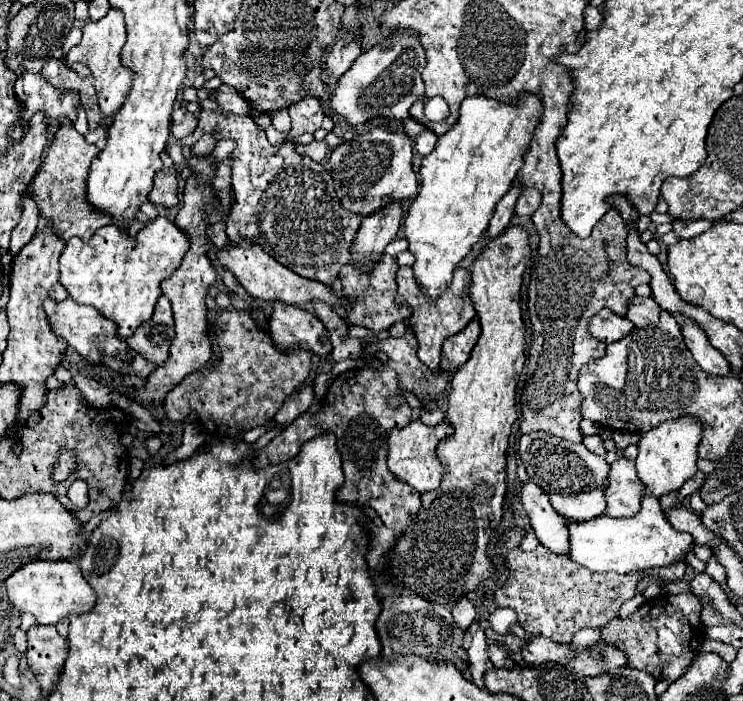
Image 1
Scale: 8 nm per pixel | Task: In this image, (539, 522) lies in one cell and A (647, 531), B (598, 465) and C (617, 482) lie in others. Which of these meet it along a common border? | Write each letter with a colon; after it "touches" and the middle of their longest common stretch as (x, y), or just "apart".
A: touches (568, 534)
B: touches (548, 497)
C: apart

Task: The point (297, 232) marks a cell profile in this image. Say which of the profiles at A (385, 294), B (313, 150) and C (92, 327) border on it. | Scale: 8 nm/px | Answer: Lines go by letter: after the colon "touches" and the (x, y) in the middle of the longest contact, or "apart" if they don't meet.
A: touches (342, 267)
B: touches (305, 155)
C: apart

